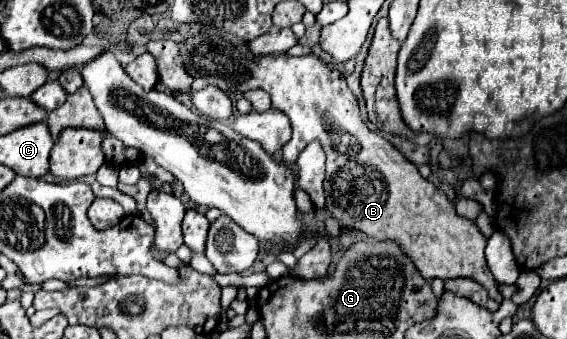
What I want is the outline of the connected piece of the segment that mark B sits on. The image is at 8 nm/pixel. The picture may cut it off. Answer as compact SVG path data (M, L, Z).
M207 26L199 34L187 38L183 42L179 54L181 54L181 60L185 64L187 74L191 74L193 78L203 78L209 84L221 88L223 92L245 94L247 90L261 88L261 90L271 94L273 108L285 112L291 120L291 126L293 126L293 138L283 148L283 158L289 166L297 160L297 156L301 154L301 150L309 142L313 142L313 140L321 142L321 148L327 154L327 178L325 178L325 198L327 200L325 200L325 208L329 210L329 214L333 218L339 220L341 226L355 228L355 230L359 230L375 240L399 242L399 246L411 256L411 260L415 262L417 270L421 272L421 276L425 280L471 278L471 280L479 282L481 286L485 286L493 300L497 300L497 302L503 300L499 294L497 280L493 278L493 274L485 262L487 238L479 232L479 228L471 220L459 216L455 212L453 204L433 202L435 186L431 186L431 182L427 182L417 172L417 166L411 164L391 142L387 142L385 138L375 134L365 124L361 110L359 110L359 104L357 104L357 98L349 90L345 76L341 74L339 68L325 64L321 58L317 58L313 54L309 54L309 56L277 54L277 56L261 56L259 60L251 58L247 52L243 54L243 50L235 44L235 36L231 36L229 32L225 34L225 30L217 30L215 26L213 28Z

